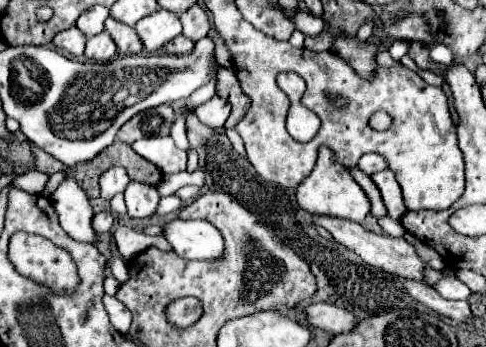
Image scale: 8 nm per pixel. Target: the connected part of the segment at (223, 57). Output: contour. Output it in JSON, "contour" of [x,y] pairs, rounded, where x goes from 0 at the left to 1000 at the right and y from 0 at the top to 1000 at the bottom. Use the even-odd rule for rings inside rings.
{"contour":[[[432,84],[432,95],[428,95],[428,101],[432,101],[432,107],[440,112],[440,124],[444,124],[444,141],[440,141],[440,153],[444,153],[444,170],[449,170],[453,193],[465,193],[465,199],[473,199],[473,193],[477,193],[477,159],[473,159],[473,147],[465,141],[461,118],[453,112],[449,89],[444,89],[444,84]]]}

